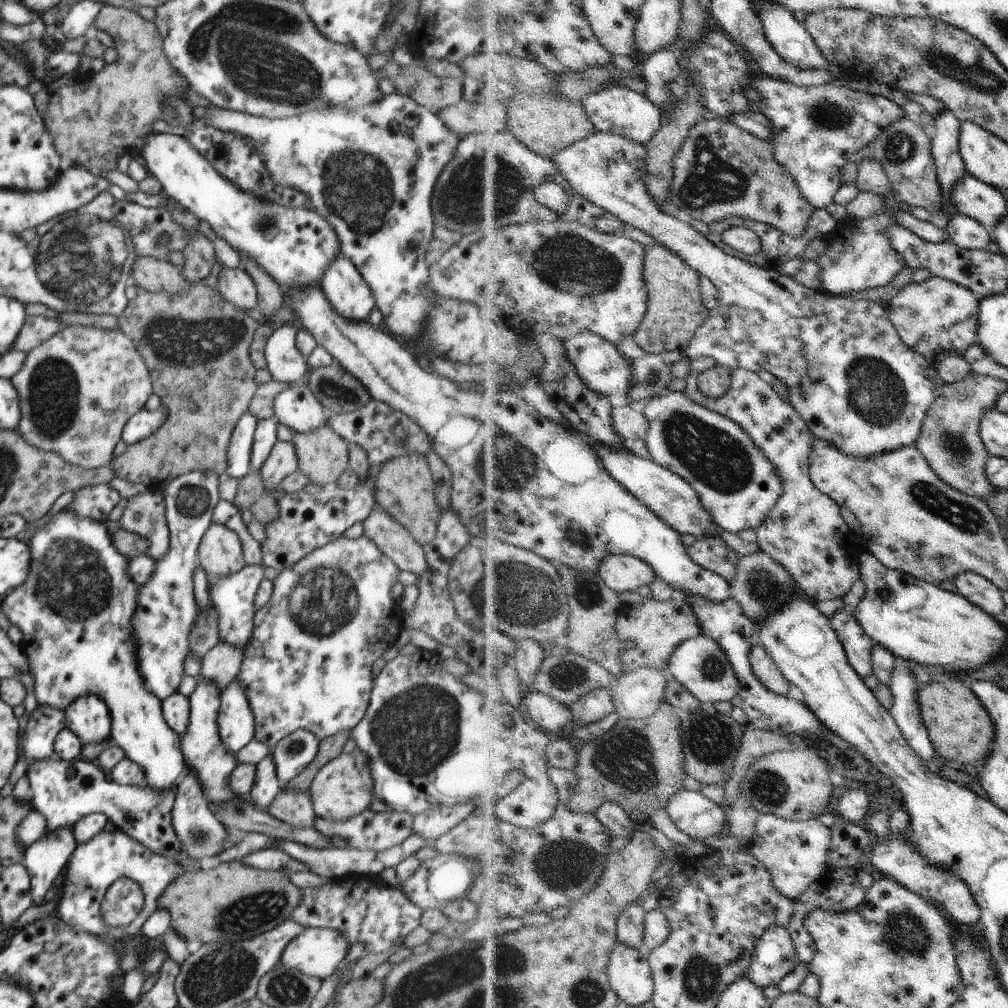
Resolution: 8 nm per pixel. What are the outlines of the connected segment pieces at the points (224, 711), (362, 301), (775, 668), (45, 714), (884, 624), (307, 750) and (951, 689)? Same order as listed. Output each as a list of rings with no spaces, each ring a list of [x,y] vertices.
[[[238,678],[230,680],[222,690],[218,711],[218,734],[222,744],[236,755],[254,739],[255,720],[246,698],[246,690]]]
[[[338,254],[324,272],[320,286],[336,314],[354,322],[369,322],[368,316],[376,307],[374,297],[348,257]]]
[[[755,645],[751,656],[754,670],[760,676],[760,680],[768,686],[768,690],[780,695],[790,694],[792,684],[788,684],[790,682],[787,675],[784,674],[775,658],[764,645]]]
[[[37,706],[28,716],[26,728],[22,734],[22,754],[27,764],[36,760],[48,760],[55,757],[54,742],[56,736],[67,728],[63,710],[50,706]]]
[[[865,546],[861,554],[863,563],[868,566],[864,575],[867,595],[855,609],[858,622],[878,644],[884,644],[896,654],[914,662],[934,666],[956,666],[958,670],[978,670],[980,666],[988,664],[992,656],[996,656],[1004,642],[1006,632],[1000,626],[1002,617],[992,616],[982,610],[970,599],[964,598],[960,593],[946,591],[939,586],[934,586],[926,580],[920,580],[912,574],[886,566],[876,554]]]
[[[298,729],[279,740],[271,750],[278,782],[285,787],[298,776],[314,758],[319,749],[319,740],[310,730]]]
[[[946,680],[946,682],[934,681],[925,685],[920,694],[922,714],[928,726],[928,736],[932,740],[937,755],[946,760],[958,762],[984,762],[988,758],[990,746],[992,746],[992,734],[994,724],[990,722],[988,712],[982,708],[978,698],[958,680]]]

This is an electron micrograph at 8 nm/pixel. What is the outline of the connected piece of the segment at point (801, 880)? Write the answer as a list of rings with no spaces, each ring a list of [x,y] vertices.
[[[774,813],[761,815],[750,850],[771,870],[776,890],[786,898],[800,900],[827,873],[828,854],[834,842],[832,830],[821,819],[798,822]]]

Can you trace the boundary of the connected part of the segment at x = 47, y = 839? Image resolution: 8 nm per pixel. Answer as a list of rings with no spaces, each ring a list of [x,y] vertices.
[[[64,826],[56,832],[46,831],[25,849],[22,863],[30,875],[33,904],[46,903],[46,892],[62,877],[76,846],[73,828]]]

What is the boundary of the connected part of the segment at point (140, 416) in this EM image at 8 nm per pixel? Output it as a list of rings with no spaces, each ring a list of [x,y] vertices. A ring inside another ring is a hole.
[[[163,405],[154,411],[149,411],[145,408],[139,410],[124,425],[121,439],[124,440],[127,446],[130,446],[140,442],[140,440],[150,438],[164,424],[167,414],[168,412],[164,410]]]

